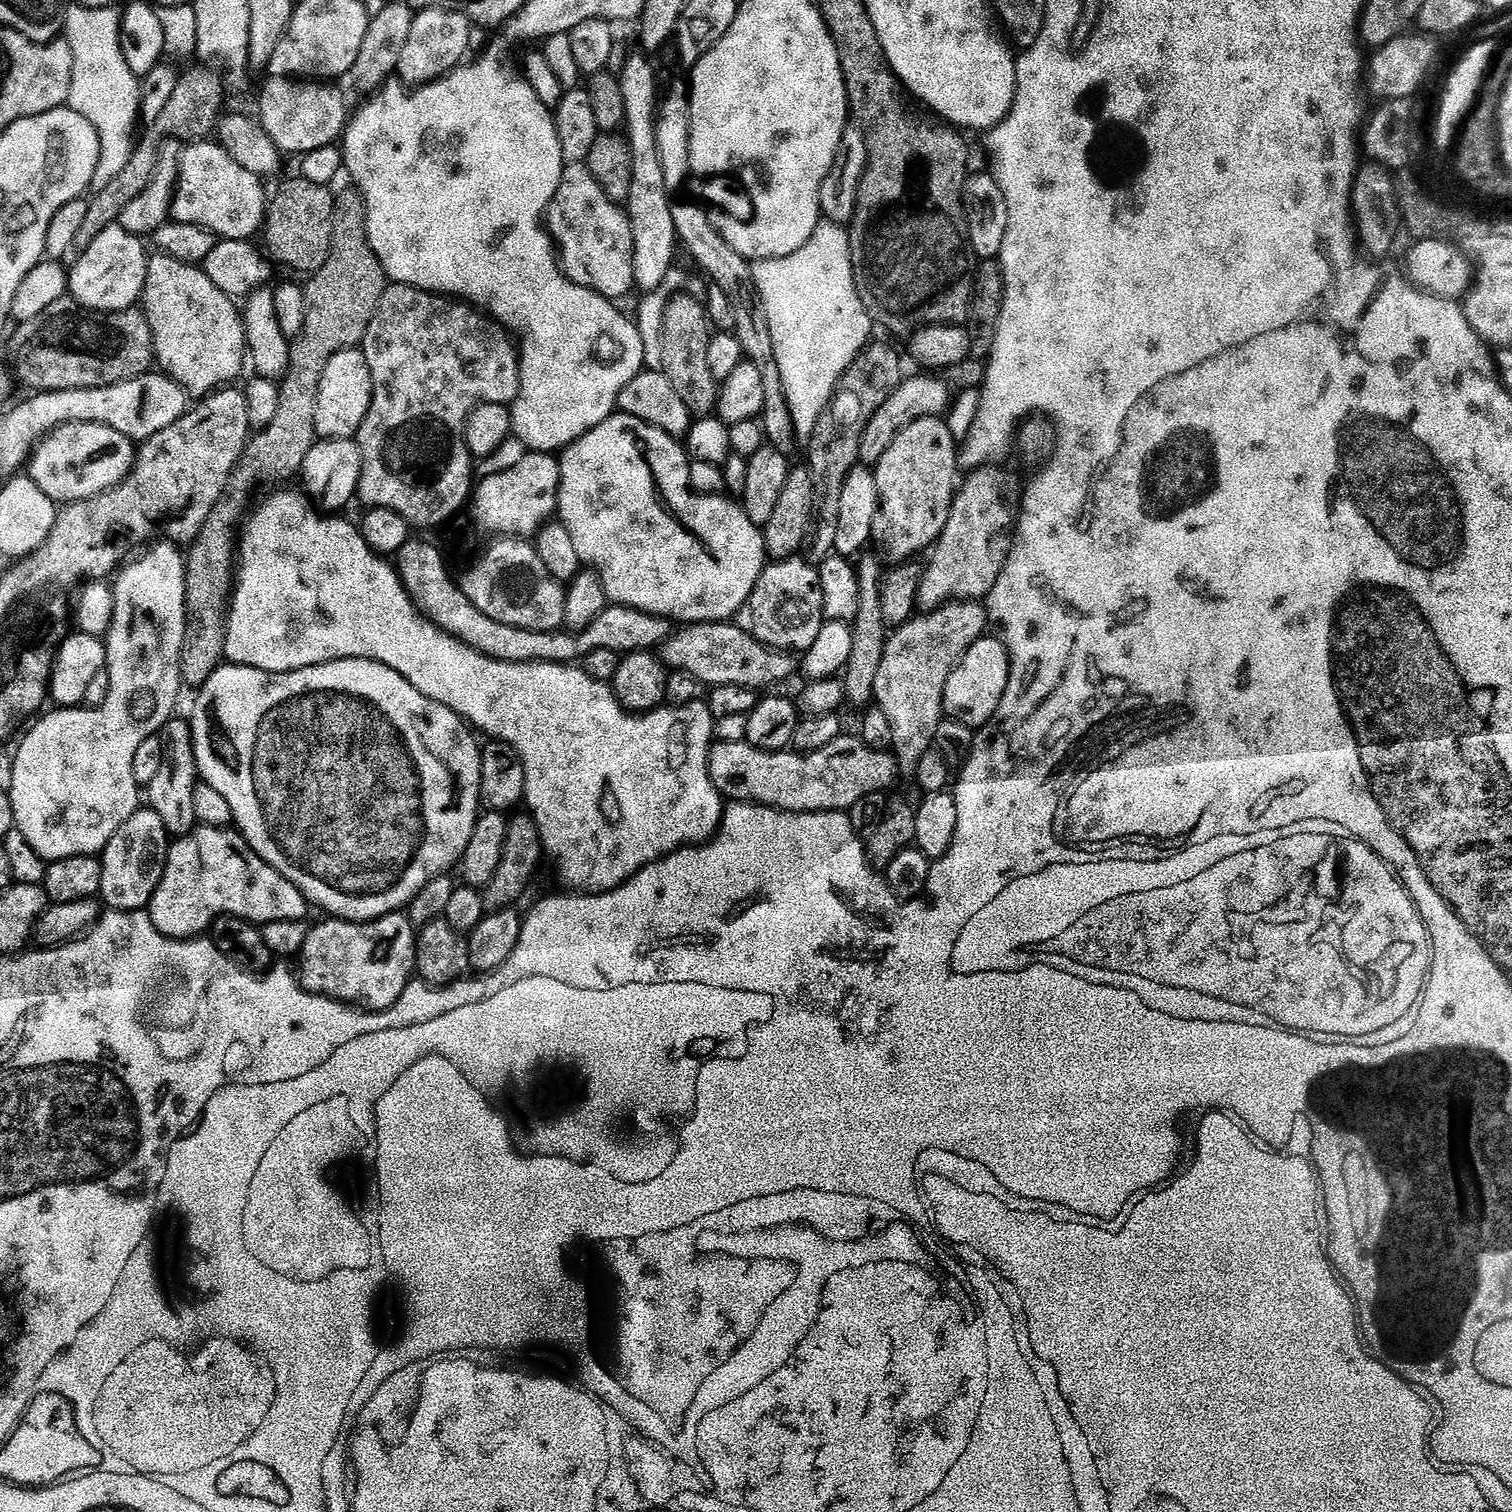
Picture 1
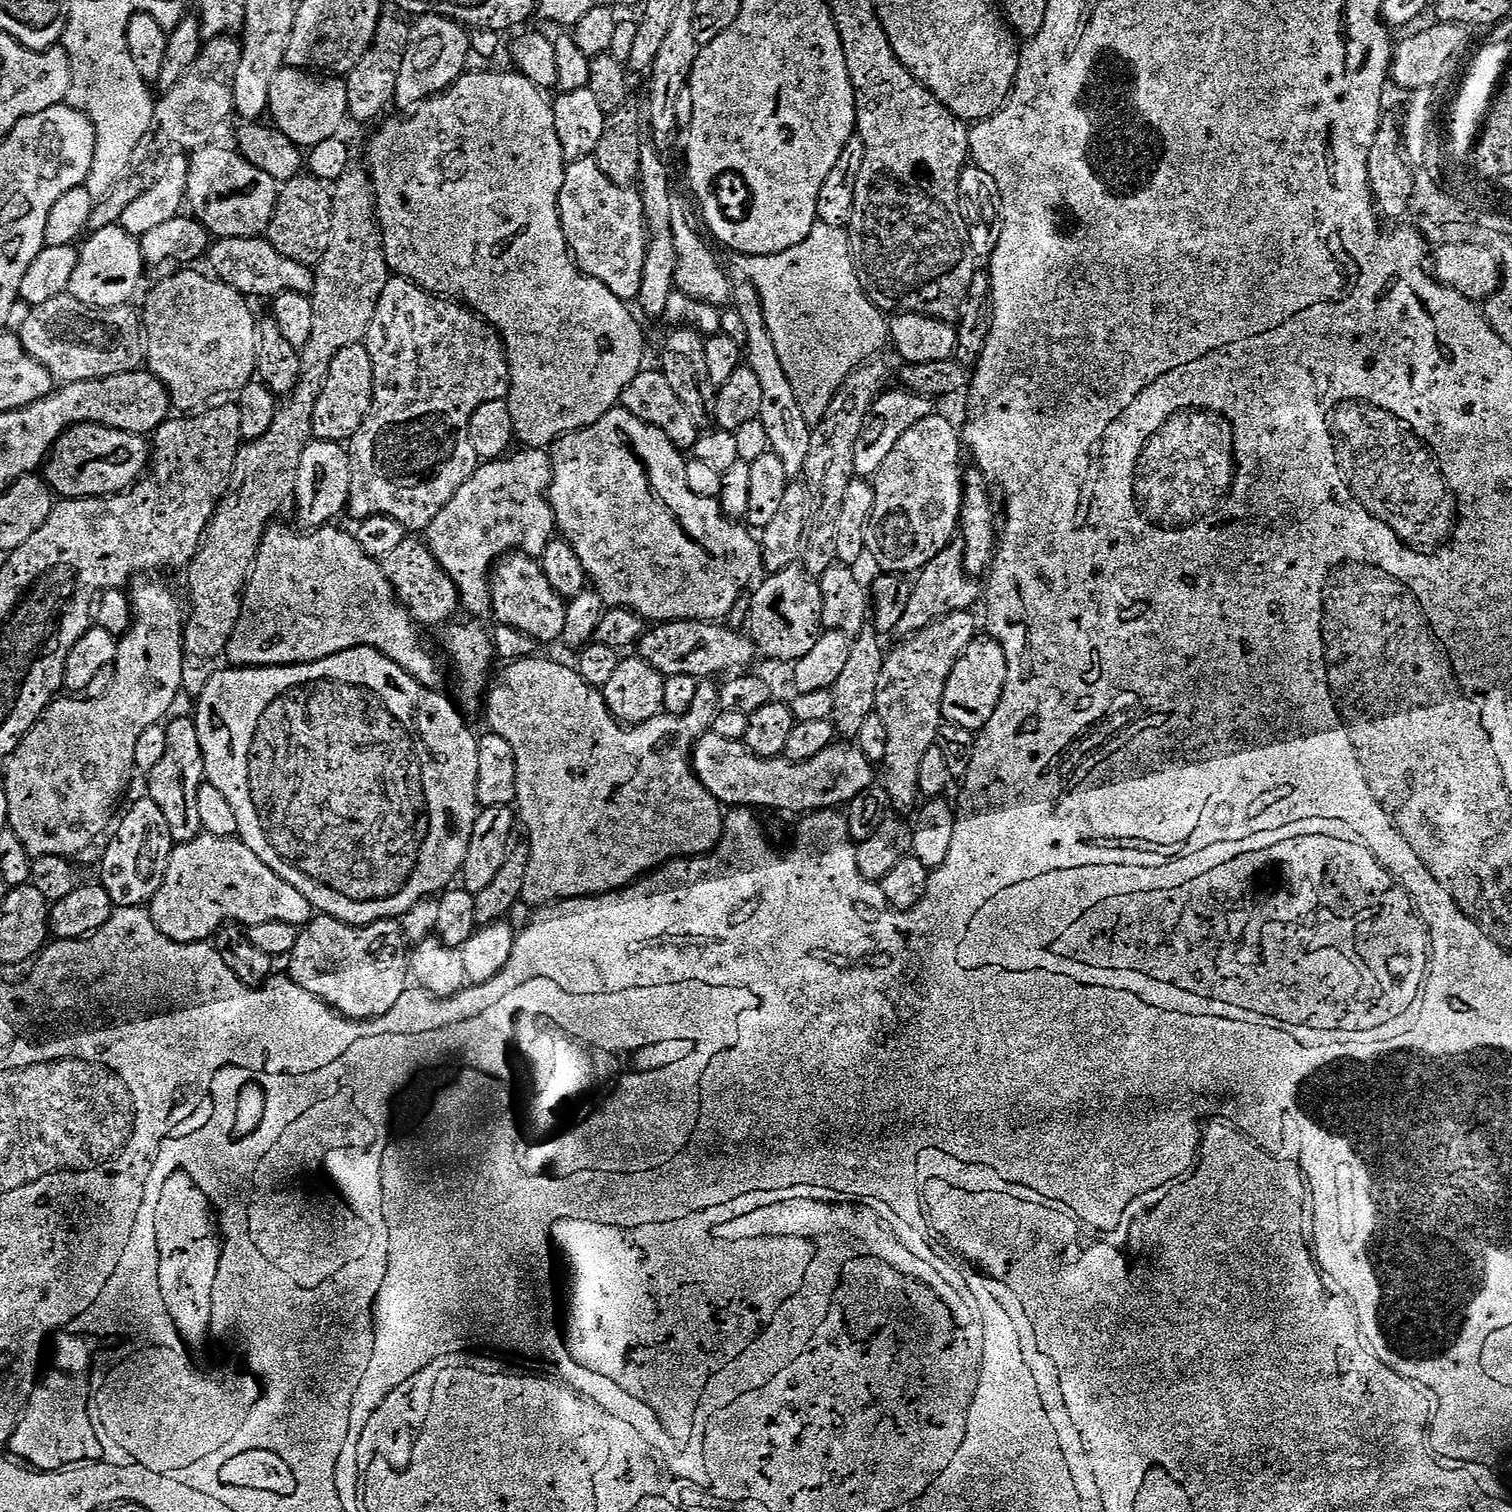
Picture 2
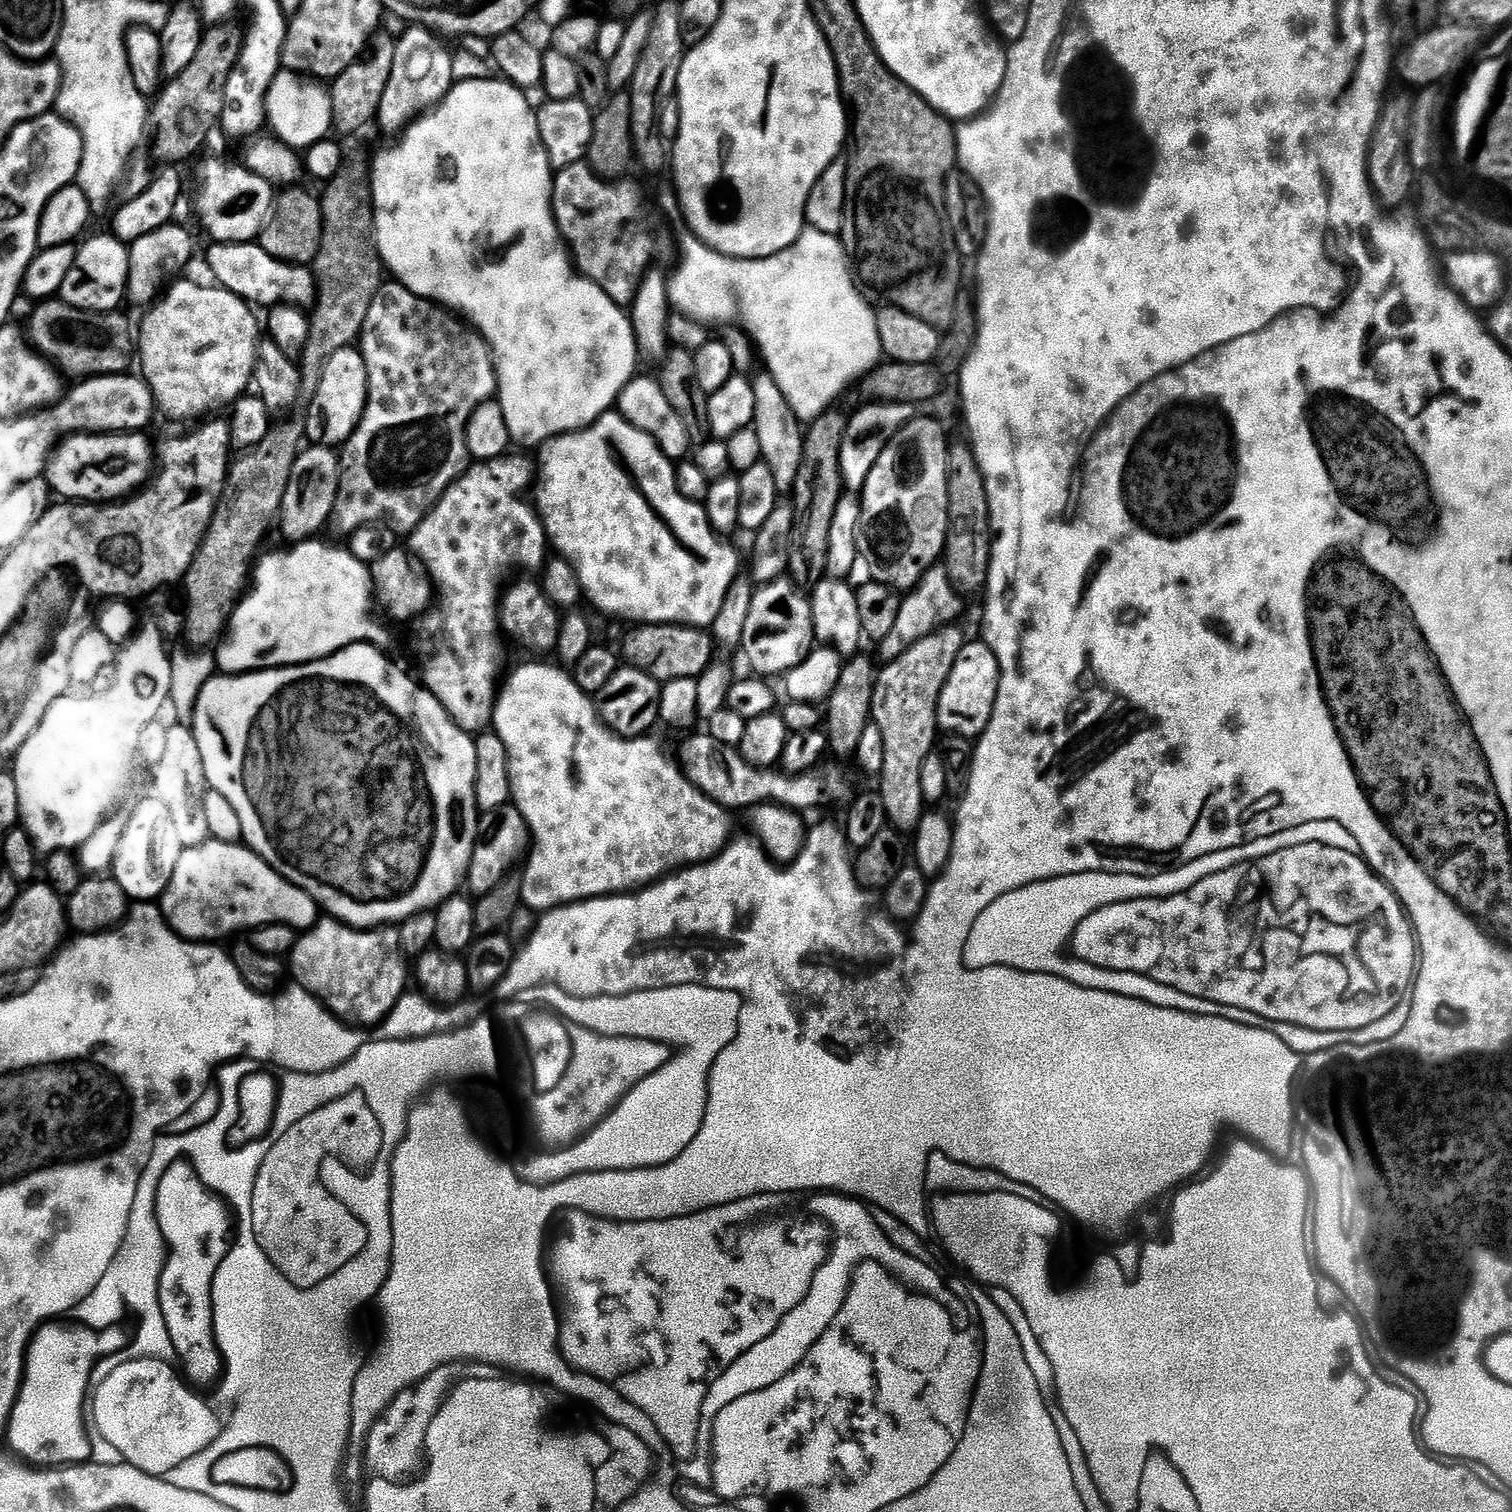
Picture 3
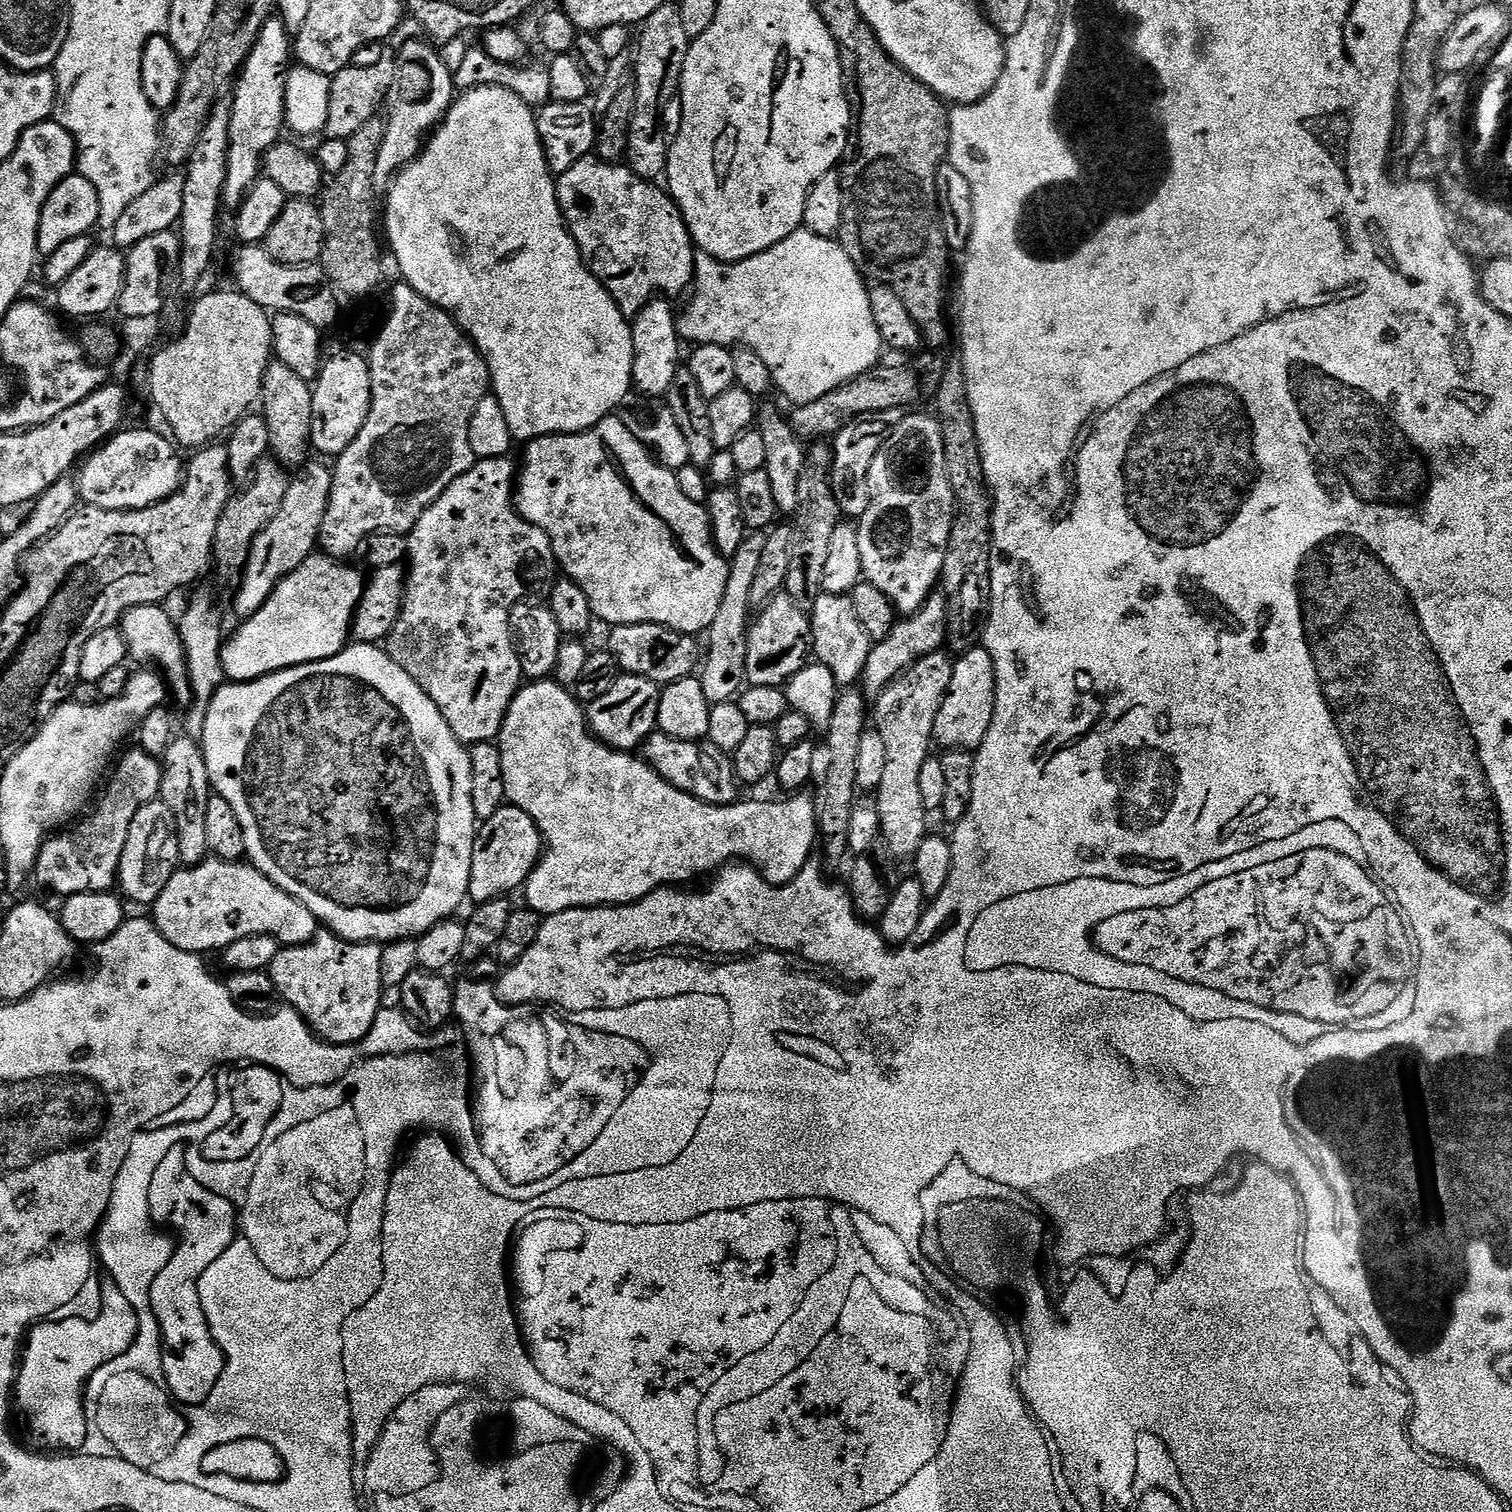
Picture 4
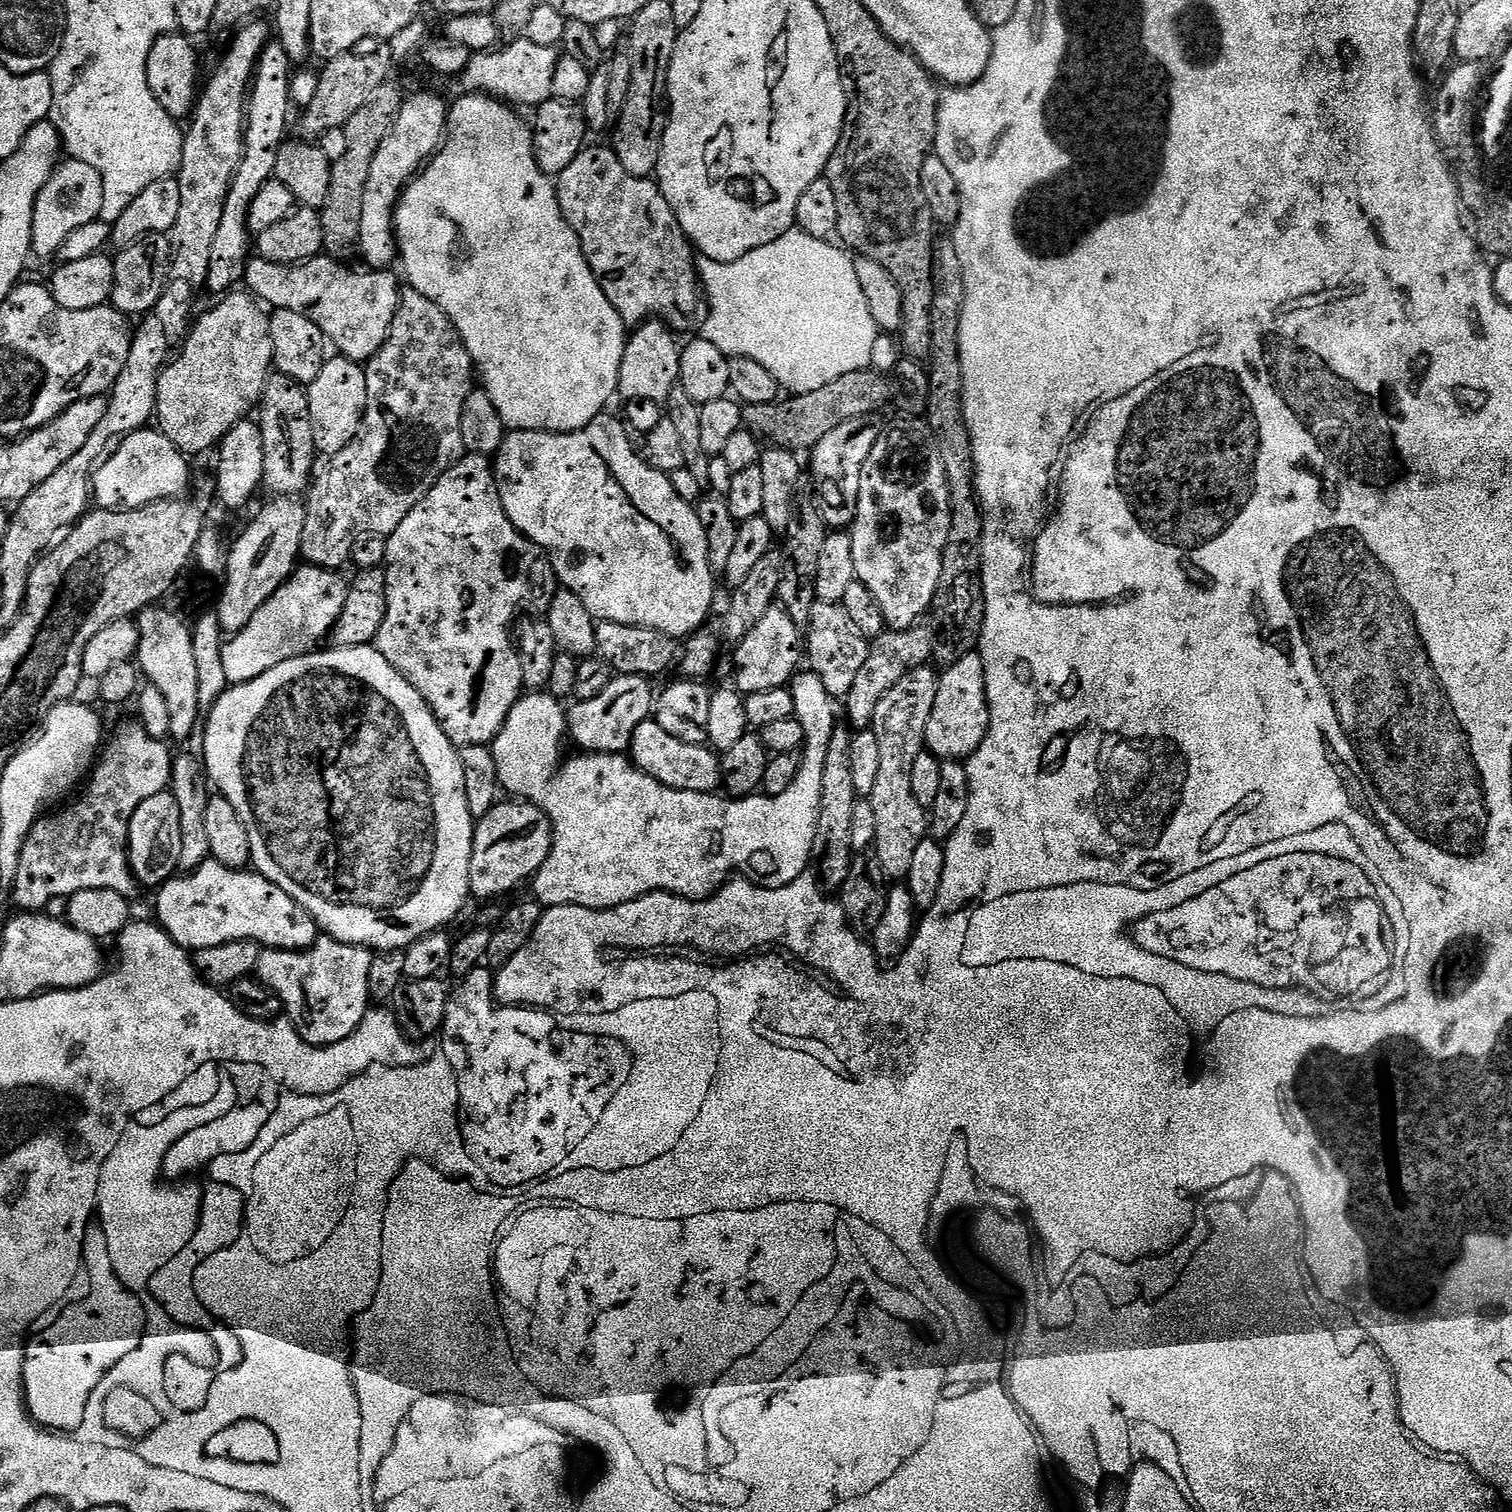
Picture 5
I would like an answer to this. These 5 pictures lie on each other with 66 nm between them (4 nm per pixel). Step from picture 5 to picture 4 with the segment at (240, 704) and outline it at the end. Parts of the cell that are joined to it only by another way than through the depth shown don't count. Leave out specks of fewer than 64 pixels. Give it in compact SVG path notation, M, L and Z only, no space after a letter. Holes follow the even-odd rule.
M284 668L280 672L271 672L270 675L263 676L261 680L225 682L213 694L212 700L208 703L210 714L202 716L202 724L204 724L202 745L211 787L214 789L215 795L230 802L230 810L236 812L238 822L242 826L244 851L249 861L253 858L262 858L258 854L262 854L266 850L266 834L264 834L264 830L258 828L262 822L252 814L252 810L248 806L248 798L244 794L244 784L242 784L244 754L248 754L248 746L252 742L252 730L254 730L256 722L260 720L266 706L274 700L274 696L278 696L286 688L286 684L292 684L310 674L314 674L314 672L299 672L297 668Z

